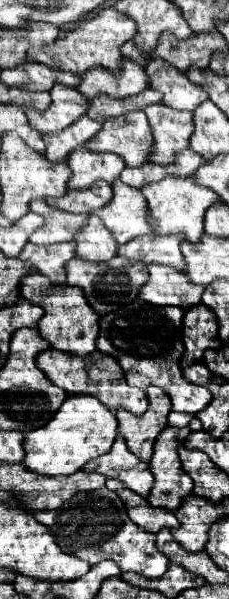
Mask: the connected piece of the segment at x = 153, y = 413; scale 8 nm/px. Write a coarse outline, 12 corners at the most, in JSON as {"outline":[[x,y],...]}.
{"outline":[[148,387],[148,411],[118,409],[118,431],[138,459],[148,461],[168,427],[170,397]]}

